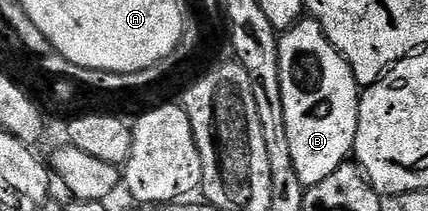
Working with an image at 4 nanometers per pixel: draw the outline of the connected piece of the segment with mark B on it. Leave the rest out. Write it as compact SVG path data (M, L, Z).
M310 17L299 20L295 26L279 35L279 68L281 69L281 97L285 105L285 129L289 129L289 150L293 153L293 169L301 177L304 188L325 181L352 158L357 137L357 117L361 88L353 77L351 66L337 53L337 49L325 37L321 25Z

